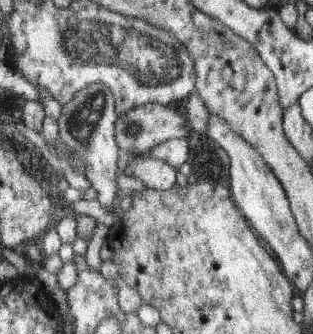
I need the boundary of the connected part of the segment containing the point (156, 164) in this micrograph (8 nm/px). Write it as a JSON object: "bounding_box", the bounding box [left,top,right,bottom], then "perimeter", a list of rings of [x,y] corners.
{"bounding_box":[125,155,178,190],"perimeter":[[[137,155],[137,158],[125,168],[125,175],[140,180],[151,190],[168,190],[176,185],[178,168],[149,156]]]}

